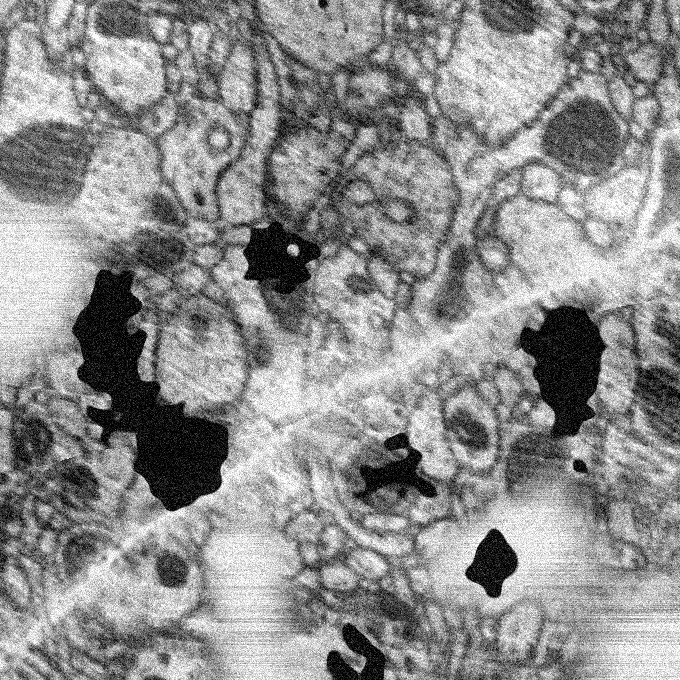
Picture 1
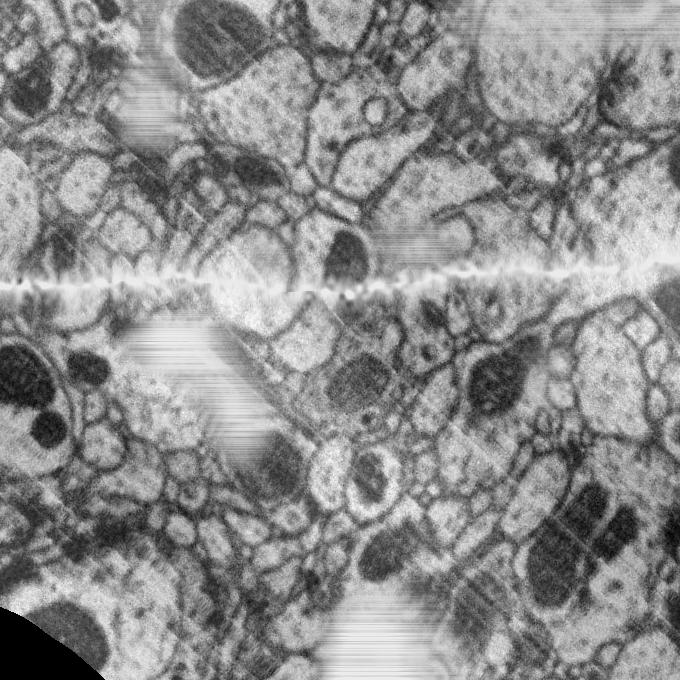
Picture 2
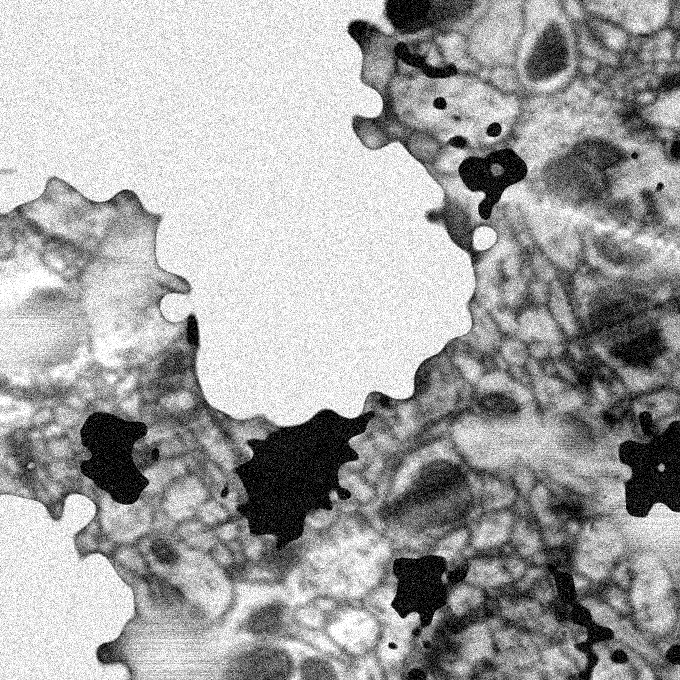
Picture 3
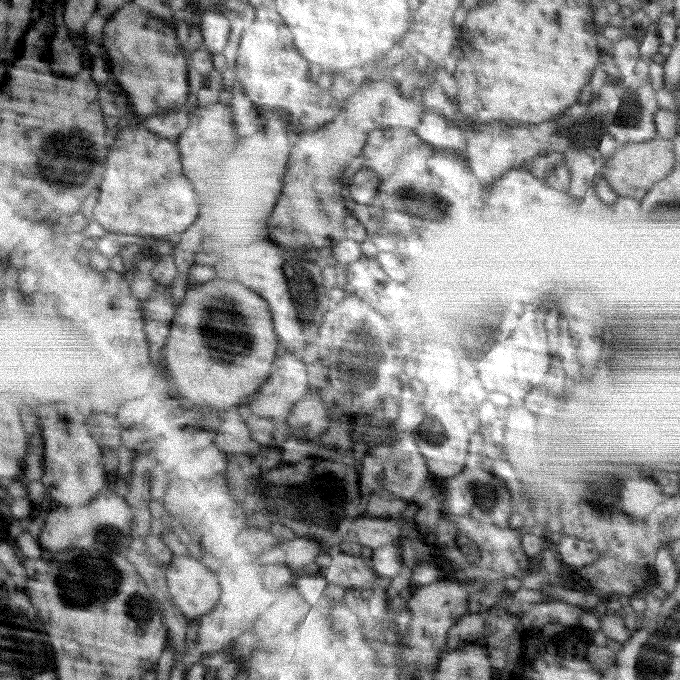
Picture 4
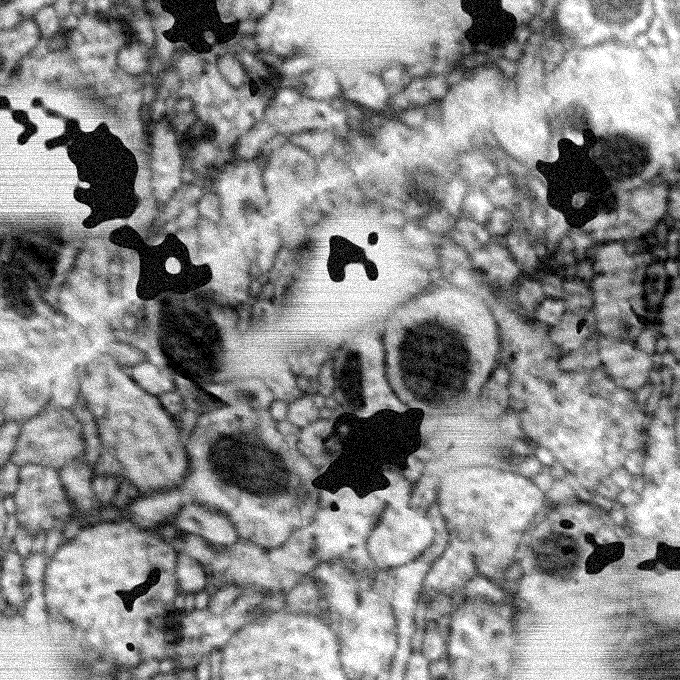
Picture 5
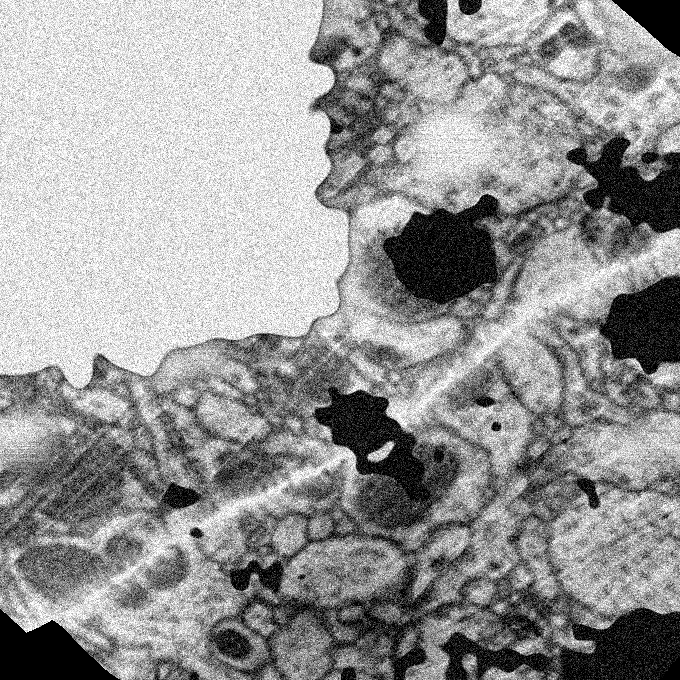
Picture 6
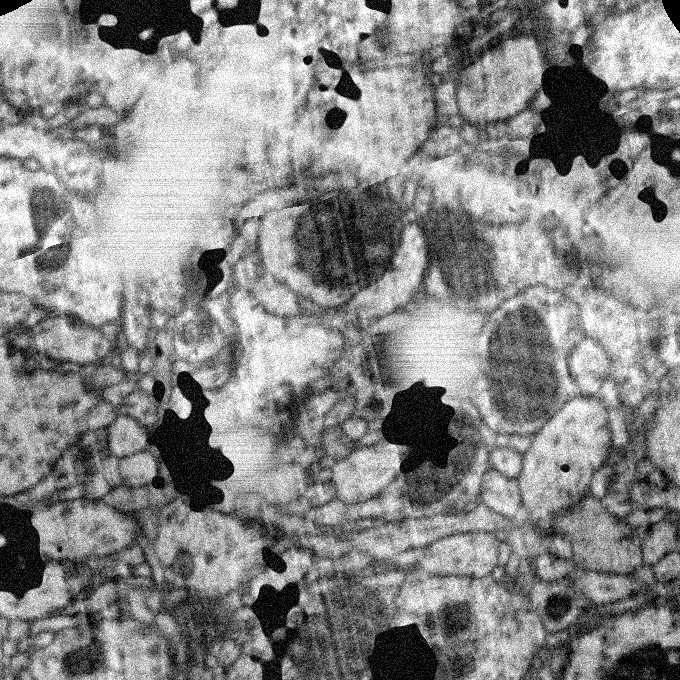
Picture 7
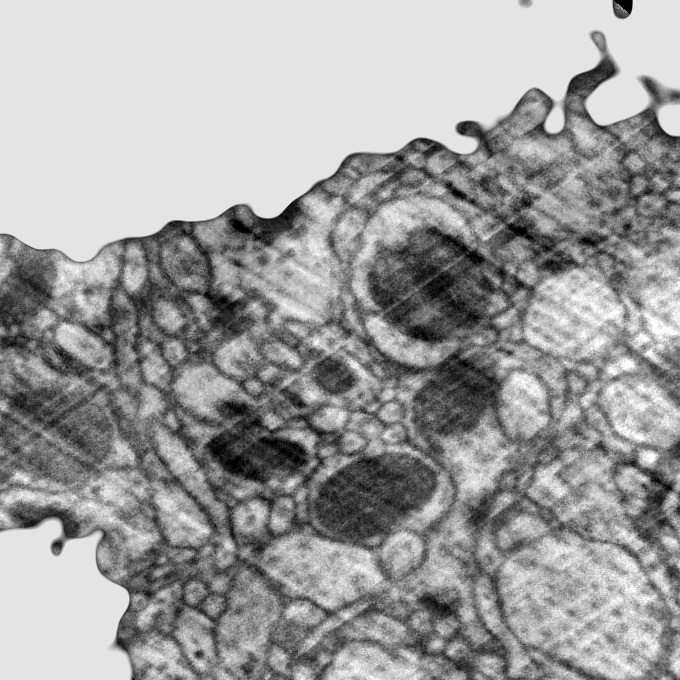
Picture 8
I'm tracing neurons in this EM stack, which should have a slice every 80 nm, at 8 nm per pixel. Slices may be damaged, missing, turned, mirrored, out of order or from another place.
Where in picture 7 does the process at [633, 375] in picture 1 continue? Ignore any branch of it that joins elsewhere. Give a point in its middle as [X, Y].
[469, 555]

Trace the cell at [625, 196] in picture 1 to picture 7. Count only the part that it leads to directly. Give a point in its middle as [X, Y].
[600, 542]

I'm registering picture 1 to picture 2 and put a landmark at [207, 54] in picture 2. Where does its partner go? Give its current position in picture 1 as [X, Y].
[45, 183]

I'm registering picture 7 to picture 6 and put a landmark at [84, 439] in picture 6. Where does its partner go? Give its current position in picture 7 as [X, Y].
[312, 599]

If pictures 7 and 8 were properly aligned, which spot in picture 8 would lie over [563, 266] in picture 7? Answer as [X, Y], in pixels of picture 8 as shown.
[482, 496]

